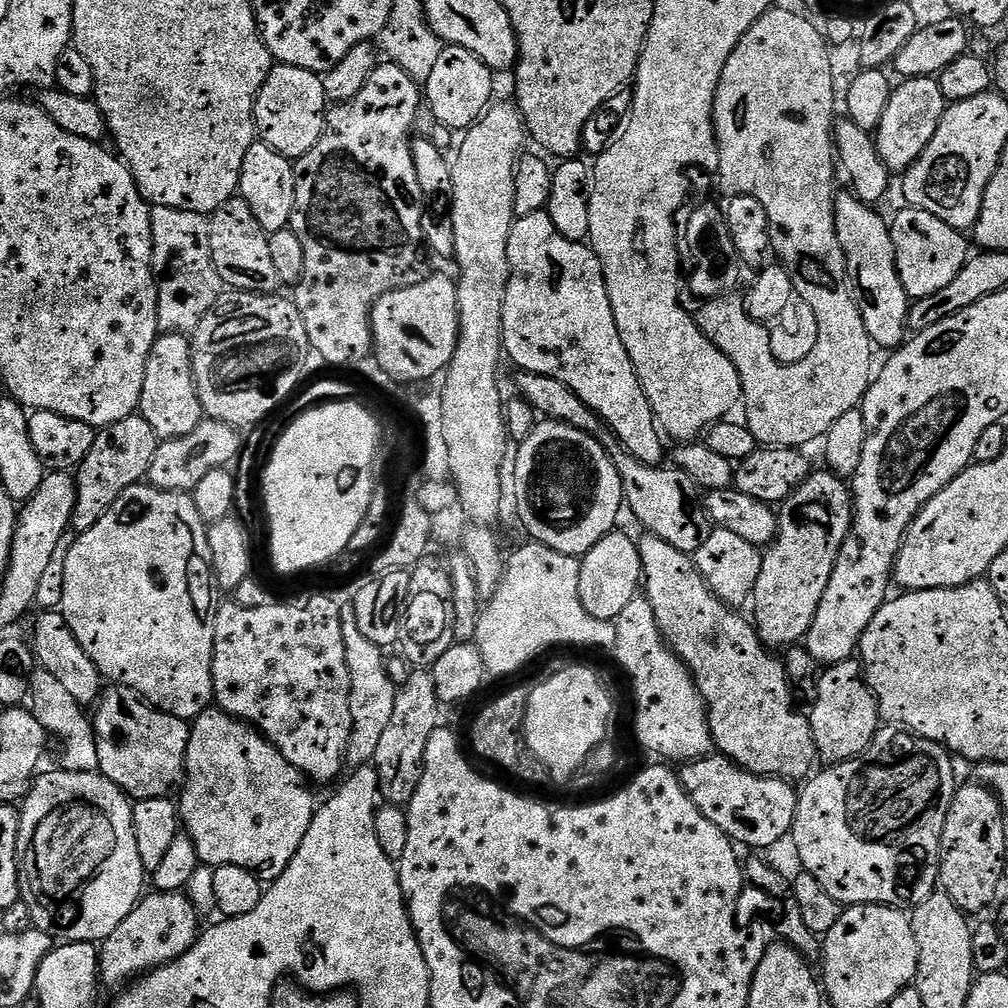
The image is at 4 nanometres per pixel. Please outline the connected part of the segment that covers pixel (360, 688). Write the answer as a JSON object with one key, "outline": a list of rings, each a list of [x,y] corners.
{"outline":[[[350,606],[340,609],[342,618],[342,642],[346,642],[346,666],[350,670],[350,714],[352,715],[352,742],[348,746],[347,763],[352,766],[364,766],[375,761],[378,742],[386,726],[390,726],[390,717],[394,714],[397,684],[388,676],[388,660],[385,649],[379,648],[362,630],[358,630],[358,618]]]}

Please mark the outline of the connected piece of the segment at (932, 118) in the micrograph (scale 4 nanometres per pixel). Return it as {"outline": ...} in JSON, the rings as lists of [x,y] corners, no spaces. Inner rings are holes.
{"outline":[[[914,76],[893,88],[890,106],[886,106],[886,114],[882,114],[882,122],[874,133],[876,149],[889,173],[907,172],[908,167],[922,154],[922,150],[930,146],[930,138],[934,138],[934,130],[938,130],[938,122],[942,122],[945,107],[939,79],[931,76]]]}

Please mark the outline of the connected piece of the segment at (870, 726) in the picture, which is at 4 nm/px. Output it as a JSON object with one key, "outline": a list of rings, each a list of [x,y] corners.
{"outline":[[[859,659],[829,664],[819,676],[816,701],[812,704],[812,712],[810,711],[812,737],[816,743],[817,757],[821,761],[825,760],[825,765],[831,766],[853,760],[861,752],[868,751],[872,747],[873,738],[882,727],[882,717],[876,695],[864,678],[864,669]]]}

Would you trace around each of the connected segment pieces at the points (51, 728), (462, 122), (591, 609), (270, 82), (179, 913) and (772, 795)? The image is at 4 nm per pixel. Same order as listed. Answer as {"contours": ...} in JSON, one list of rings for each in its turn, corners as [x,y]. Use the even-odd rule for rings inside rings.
{"contours":[[[[40,670],[32,677],[30,685],[30,711],[42,722],[49,737],[60,739],[64,747],[65,772],[99,772],[98,742],[93,721],[86,713],[85,705],[79,704],[67,690],[62,687],[62,682],[54,678],[54,674]]],[[[449,44],[442,50],[442,54],[438,54],[438,63],[434,66],[434,71],[422,85],[422,96],[426,101],[427,111],[431,112],[435,123],[453,130],[467,130],[493,103],[492,79],[492,69],[487,68],[477,56],[470,54],[470,50],[457,44]]],[[[613,530],[581,557],[579,592],[584,609],[594,618],[615,621],[623,607],[638,594],[643,572],[639,545],[621,530]]],[[[276,64],[256,99],[256,130],[259,139],[287,160],[298,161],[322,138],[326,109],[330,102],[324,93],[323,79],[298,66]]],[[[153,891],[145,895],[136,905],[136,909],[122,922],[122,926],[118,926],[118,930],[114,930],[114,934],[107,936],[99,945],[99,979],[105,985],[108,983],[124,986],[133,978],[139,978],[151,972],[153,968],[161,968],[171,960],[176,960],[182,954],[186,954],[196,943],[198,935],[196,917],[198,917],[197,908],[184,892]]],[[[709,754],[702,760],[690,760],[681,768],[684,769],[679,769],[680,781],[698,810],[702,810],[702,814],[737,845],[772,848],[783,836],[785,839],[791,833],[798,792],[789,781],[750,772],[723,754]]]]}

